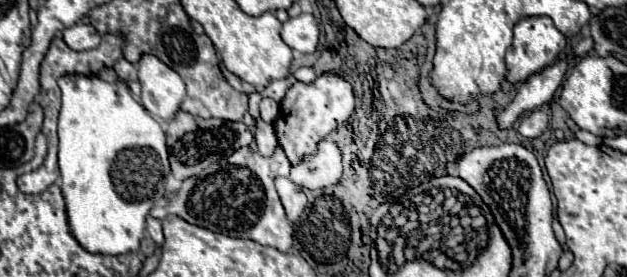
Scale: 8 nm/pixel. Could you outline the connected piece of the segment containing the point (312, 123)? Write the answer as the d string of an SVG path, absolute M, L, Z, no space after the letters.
M326 71L318 75L312 83L296 81L284 95L280 103L280 115L274 121L274 131L280 147L284 149L290 165L304 161L308 155L316 155L316 147L322 139L334 133L340 125L350 123L354 115L354 93L350 81L346 81L340 73Z

